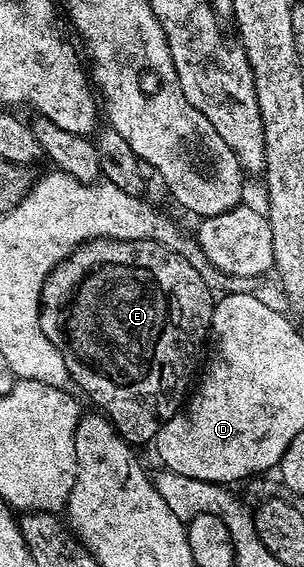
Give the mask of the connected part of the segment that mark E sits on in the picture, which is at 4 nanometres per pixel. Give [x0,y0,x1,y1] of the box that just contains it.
[40,240,213,446]

